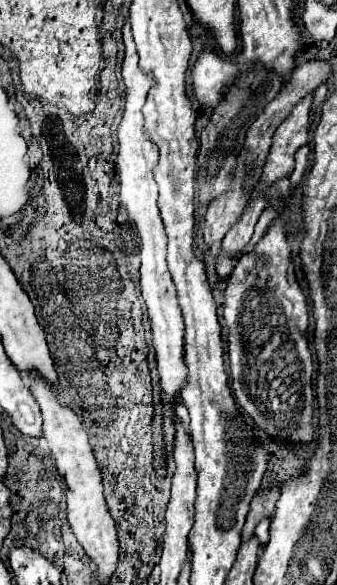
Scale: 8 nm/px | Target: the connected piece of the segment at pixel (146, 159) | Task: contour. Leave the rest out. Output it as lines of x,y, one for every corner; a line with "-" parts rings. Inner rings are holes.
124,25
124,45
126,45
126,57
122,65
122,77
126,83
126,111
122,117
122,123
118,127
118,141
120,147
126,147
126,201
124,207
136,225
140,239
142,239
142,267
140,267
140,283
142,283
142,299
148,309
150,325
152,325
152,337
154,337
154,349
156,349
156,367
160,373
160,385
168,397
168,407
172,407
172,397
180,391
188,369
184,363
184,323
182,323
182,313
176,301
176,289
172,275
168,271
166,263
166,233
164,233
164,223
160,219
156,199
158,199
158,185
152,177
154,167
158,165
158,149
154,147
152,141
148,141
144,133
144,115
142,107
148,95
148,89
152,87
154,79
146,75
138,67
138,53
136,45
130,33
130,25
-
154,205
154,207
152,207

